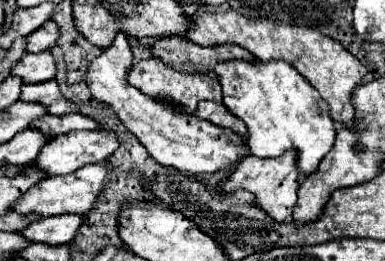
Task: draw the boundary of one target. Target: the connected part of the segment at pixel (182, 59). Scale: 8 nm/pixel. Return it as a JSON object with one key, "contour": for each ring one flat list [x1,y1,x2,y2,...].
{"contour":[[165,36,161,40,157,40,153,46,149,46,149,52,167,62,173,64,181,70,213,70,215,64,225,62,225,60,249,60,253,62,253,54,249,54,249,50,235,46,235,44,221,44,221,46,197,46,191,40,187,40,185,36]]}

